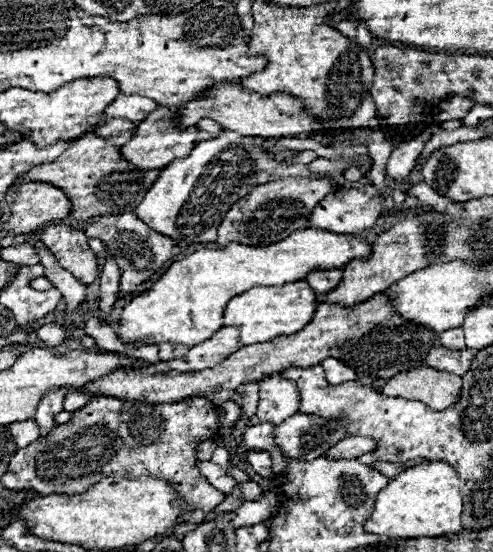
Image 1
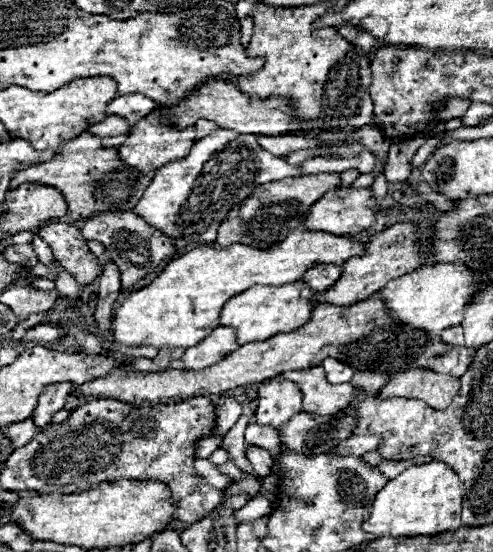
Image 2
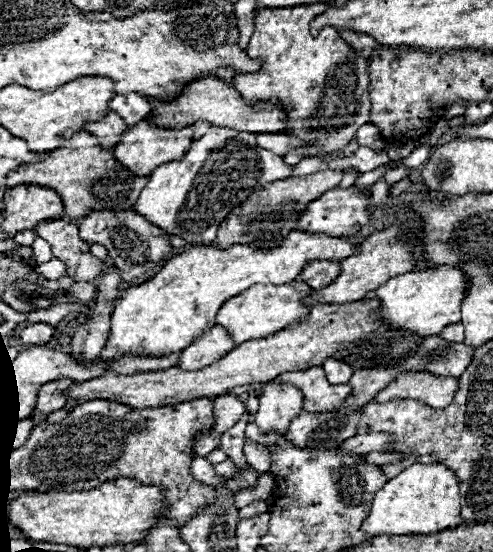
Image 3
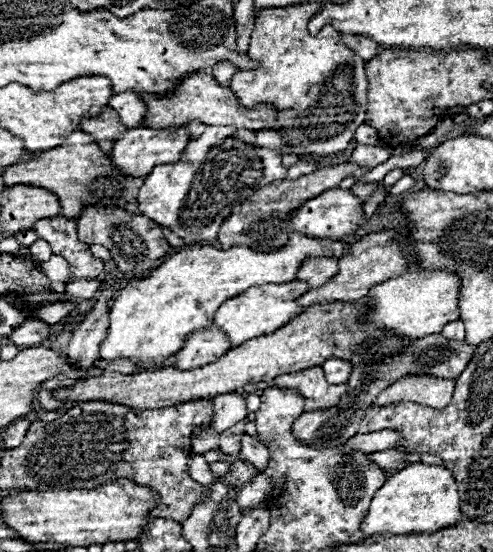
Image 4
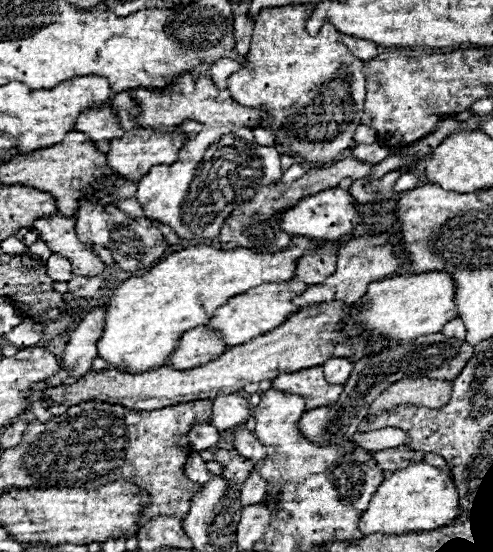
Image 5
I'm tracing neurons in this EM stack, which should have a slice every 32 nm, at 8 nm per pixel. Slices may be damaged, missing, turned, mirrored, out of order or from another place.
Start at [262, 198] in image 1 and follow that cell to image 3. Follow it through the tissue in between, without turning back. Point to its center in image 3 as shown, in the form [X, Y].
[263, 222]

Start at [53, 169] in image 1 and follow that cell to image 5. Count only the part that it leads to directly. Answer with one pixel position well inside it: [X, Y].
[74, 169]

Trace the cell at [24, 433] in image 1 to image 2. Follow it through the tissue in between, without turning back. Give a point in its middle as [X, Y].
[21, 433]

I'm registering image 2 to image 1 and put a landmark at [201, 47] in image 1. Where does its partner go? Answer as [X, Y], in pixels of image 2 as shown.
[201, 47]

